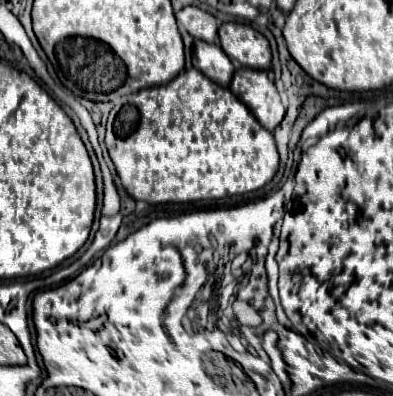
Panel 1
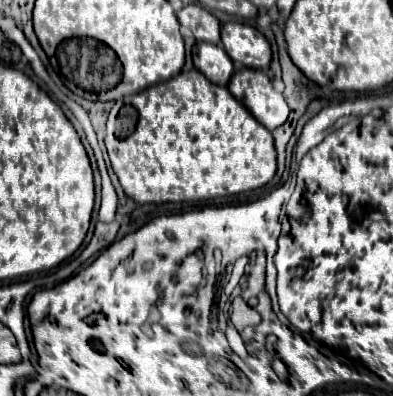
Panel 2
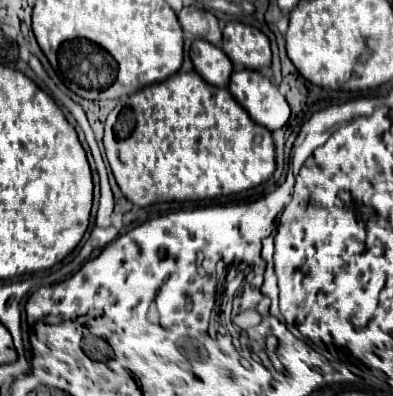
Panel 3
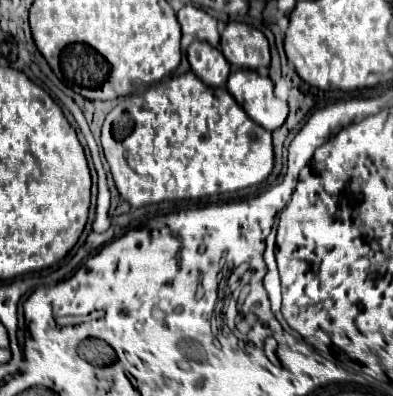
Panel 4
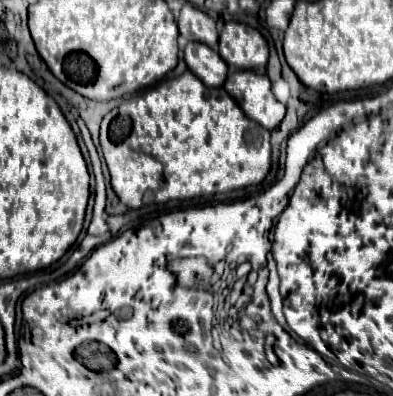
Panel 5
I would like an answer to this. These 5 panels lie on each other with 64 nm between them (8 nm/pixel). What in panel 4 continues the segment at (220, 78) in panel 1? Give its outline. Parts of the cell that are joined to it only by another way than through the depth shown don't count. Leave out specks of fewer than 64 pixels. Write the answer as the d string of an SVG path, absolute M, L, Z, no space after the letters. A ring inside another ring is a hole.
M194 40L186 50L186 58L190 62L192 72L196 72L196 76L200 76L204 84L212 88L226 84L230 74L230 64L224 60L218 48L204 44L200 40Z

